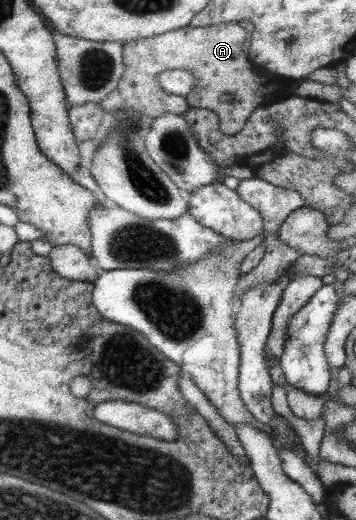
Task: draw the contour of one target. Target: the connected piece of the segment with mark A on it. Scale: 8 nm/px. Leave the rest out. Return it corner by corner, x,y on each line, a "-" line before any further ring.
222,21
205,27
188,25
158,36
126,42
122,45
122,76
115,90
99,105
108,113
120,109
135,111
136,108
142,112
142,94
146,94
146,104
154,108
155,76
162,71
185,70
195,80
190,92
183,96
189,108
211,110
217,116
219,131
226,136
240,132
254,109
292,96
296,85
291,79
274,76
253,65
244,53
247,38
248,34
237,22

